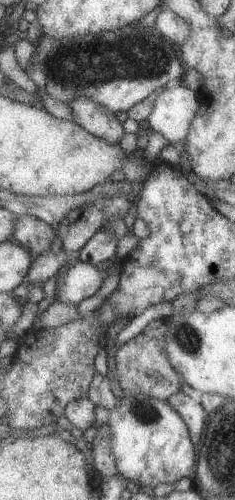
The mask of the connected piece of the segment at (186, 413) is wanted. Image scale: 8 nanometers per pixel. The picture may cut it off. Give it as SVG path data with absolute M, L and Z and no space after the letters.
M182 392L168 396L165 401L181 416L186 429L189 431L192 443L197 447L199 434L205 428L205 410L201 404L193 401L189 395Z

